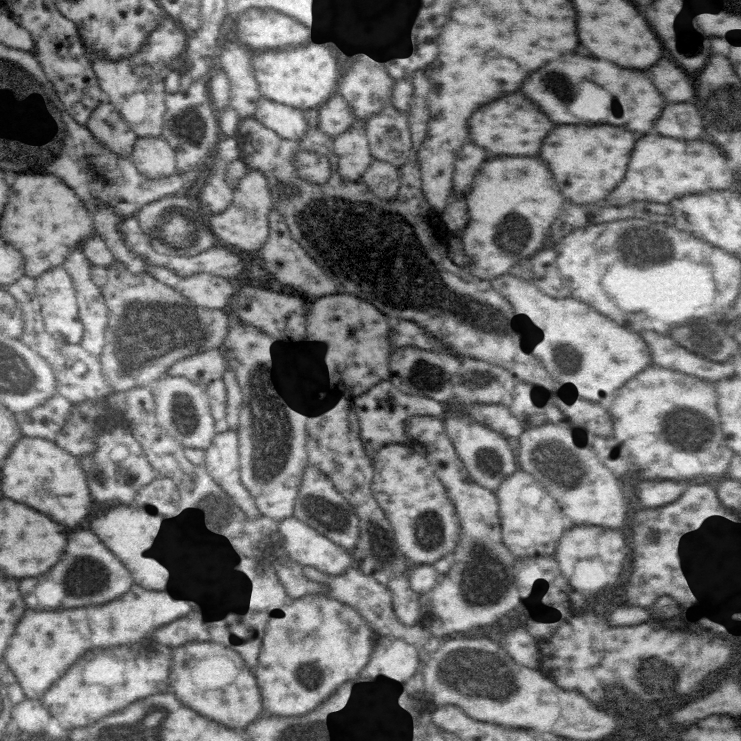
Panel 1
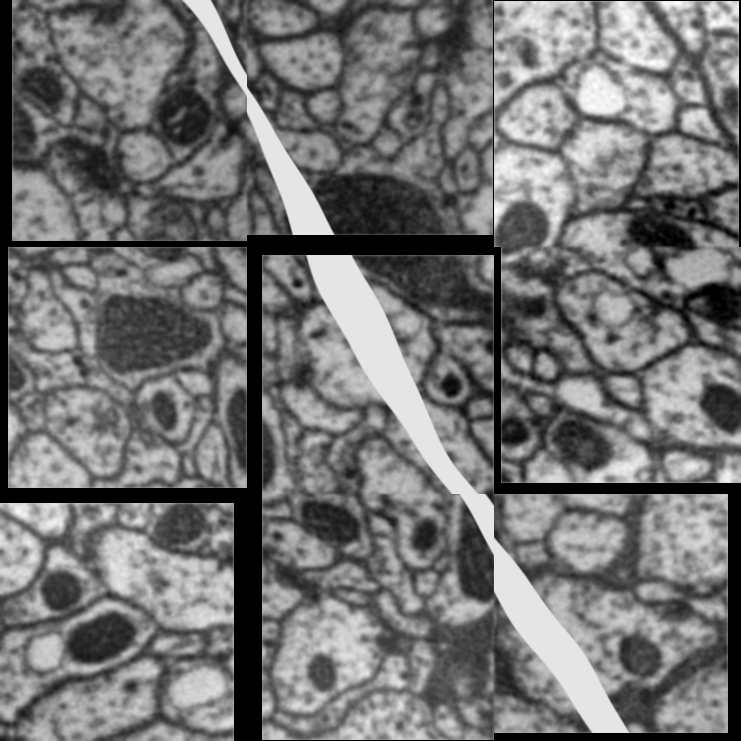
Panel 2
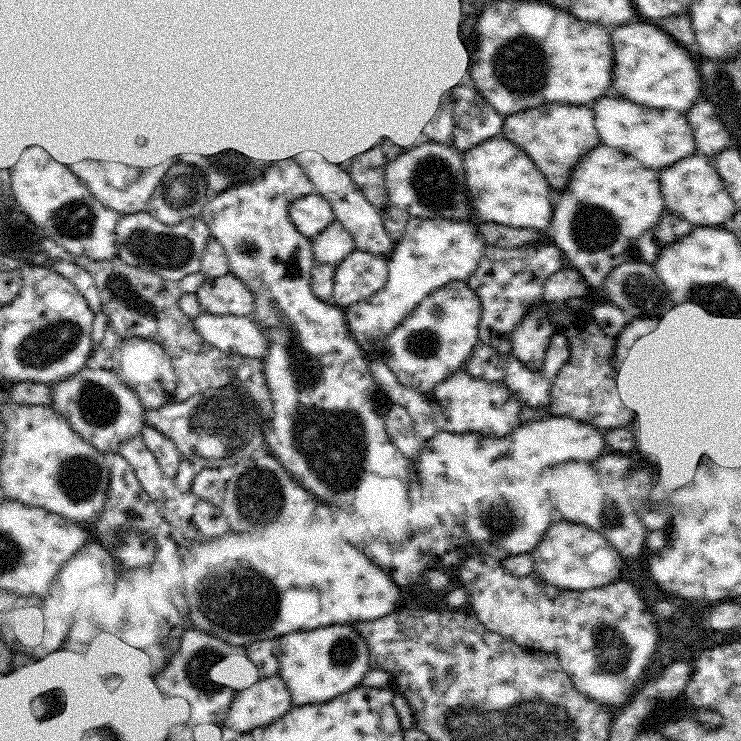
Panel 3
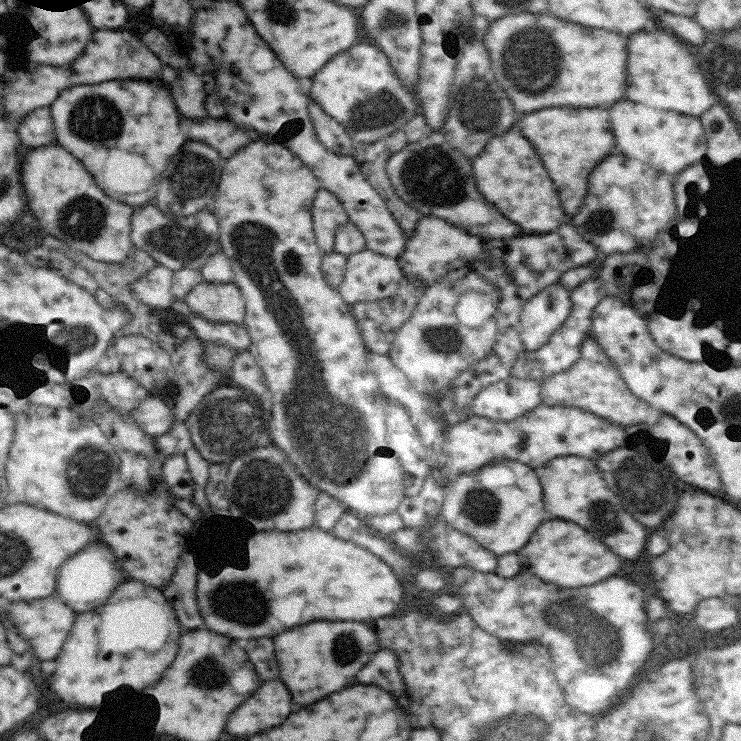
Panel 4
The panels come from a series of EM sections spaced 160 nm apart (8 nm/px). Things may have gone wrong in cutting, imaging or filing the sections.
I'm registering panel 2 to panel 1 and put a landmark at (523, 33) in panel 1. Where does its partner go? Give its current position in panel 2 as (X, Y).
(538, 23)

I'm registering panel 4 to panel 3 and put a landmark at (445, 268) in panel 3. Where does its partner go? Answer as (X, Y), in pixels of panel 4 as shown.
(451, 267)

